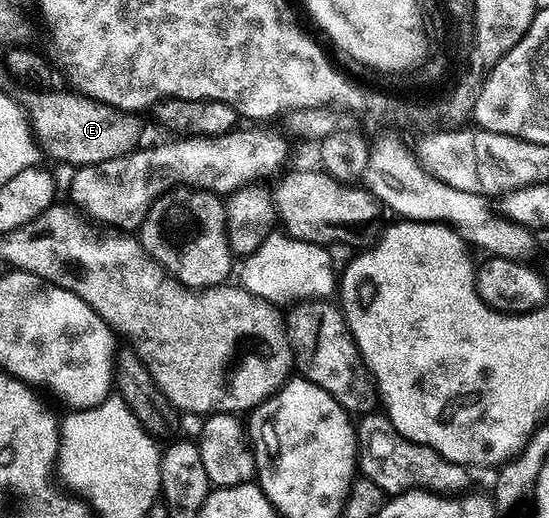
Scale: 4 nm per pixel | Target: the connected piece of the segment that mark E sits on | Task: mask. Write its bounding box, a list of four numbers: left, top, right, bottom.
[19,89,141,168]

